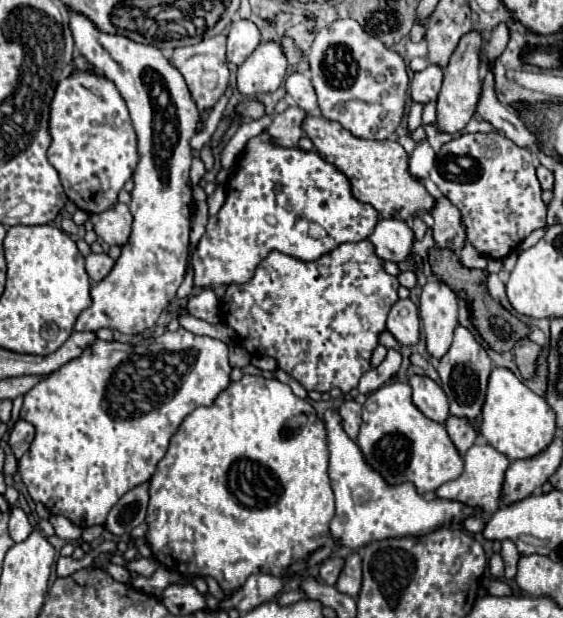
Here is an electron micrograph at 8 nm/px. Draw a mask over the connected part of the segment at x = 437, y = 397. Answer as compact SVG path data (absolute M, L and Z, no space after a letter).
M411 376L409 386L413 388L413 404L427 418L443 424L449 416L449 402L443 390L429 376Z

